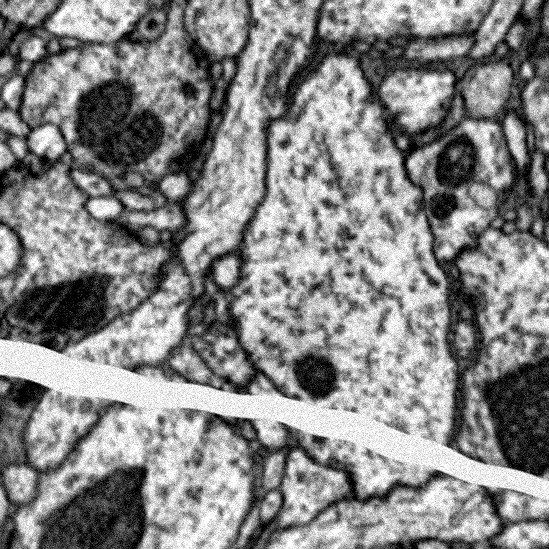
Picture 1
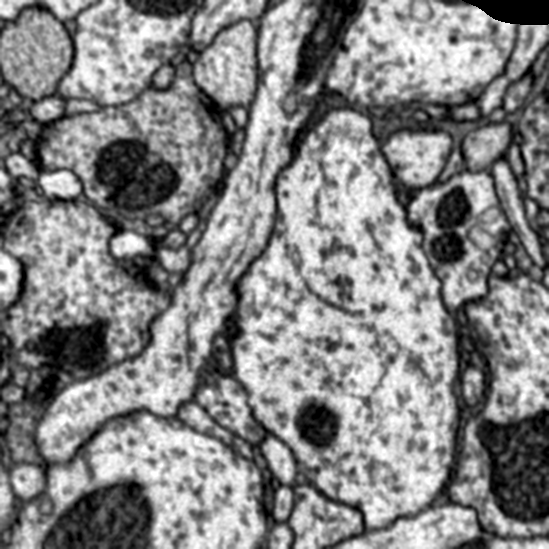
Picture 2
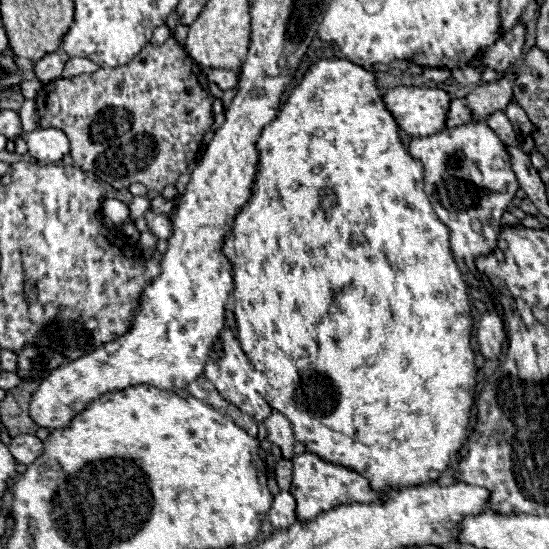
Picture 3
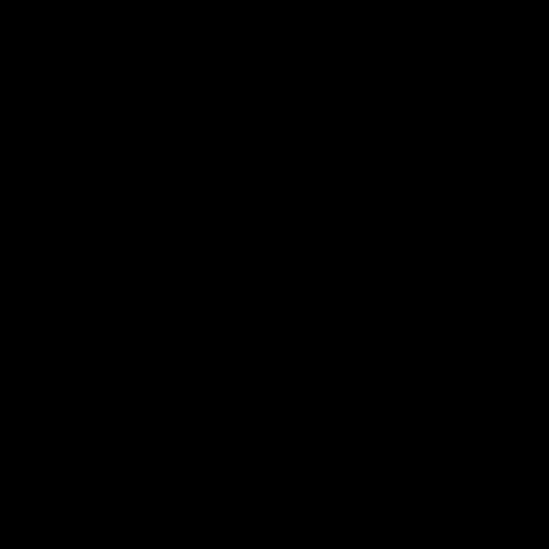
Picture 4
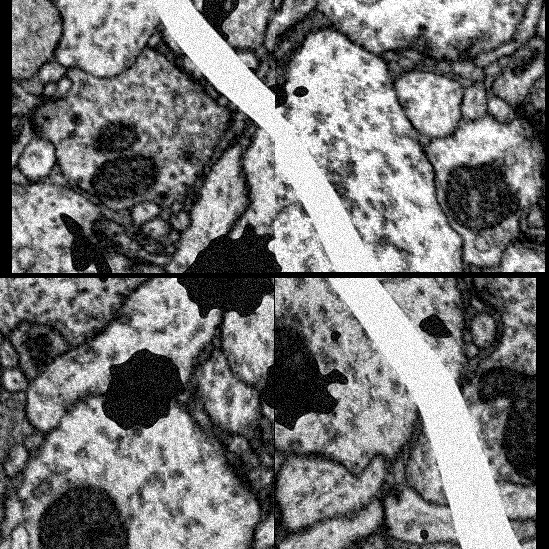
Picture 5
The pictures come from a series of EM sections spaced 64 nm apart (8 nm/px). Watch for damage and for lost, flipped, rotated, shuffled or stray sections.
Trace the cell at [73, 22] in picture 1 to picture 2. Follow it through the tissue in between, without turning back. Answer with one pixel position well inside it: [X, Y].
[144, 19]

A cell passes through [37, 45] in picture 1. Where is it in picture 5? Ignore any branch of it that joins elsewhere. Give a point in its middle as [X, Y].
[54, 72]

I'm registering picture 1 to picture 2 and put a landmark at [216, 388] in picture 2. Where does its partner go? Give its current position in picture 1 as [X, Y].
[208, 332]

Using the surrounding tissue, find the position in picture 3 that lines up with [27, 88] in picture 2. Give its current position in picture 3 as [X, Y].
[28, 44]

